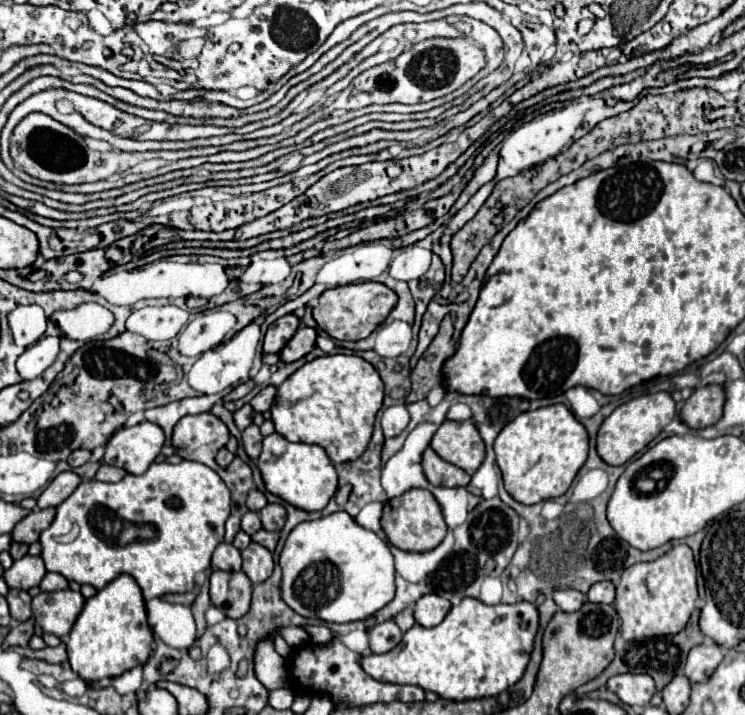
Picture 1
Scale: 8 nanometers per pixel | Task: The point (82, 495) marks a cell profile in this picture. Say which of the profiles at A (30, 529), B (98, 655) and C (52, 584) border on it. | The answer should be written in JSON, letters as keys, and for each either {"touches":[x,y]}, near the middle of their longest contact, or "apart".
{"A":{"touches":[49,525]},"B":{"touches":[130,577]},"C":{"touches":[59,574]}}

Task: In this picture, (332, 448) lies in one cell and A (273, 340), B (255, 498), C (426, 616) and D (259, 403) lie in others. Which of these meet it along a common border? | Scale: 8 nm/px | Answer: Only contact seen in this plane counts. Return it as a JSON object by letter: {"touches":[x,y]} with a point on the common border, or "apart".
{"A":"apart","B":"apart","C":"apart","D":{"touches":[273,399]}}

